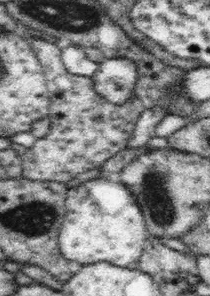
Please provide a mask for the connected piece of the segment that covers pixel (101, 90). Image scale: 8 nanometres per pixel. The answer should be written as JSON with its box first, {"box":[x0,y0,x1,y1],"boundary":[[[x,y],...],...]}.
{"box":[91,58,139,105],"boundary":[[[106,58],[106,61],[100,62],[98,69],[91,75],[94,91],[110,104],[123,105],[135,97],[135,83],[139,75],[136,64],[133,60],[127,58]]]}

